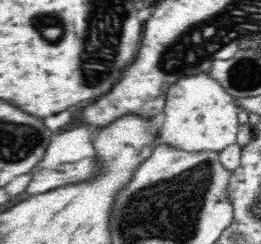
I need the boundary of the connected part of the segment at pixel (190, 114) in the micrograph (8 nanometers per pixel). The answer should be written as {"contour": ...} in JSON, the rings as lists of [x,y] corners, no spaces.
{"contour":[[[211,71],[181,76],[167,90],[164,99],[163,124],[156,145],[169,144],[189,152],[222,152],[226,146],[237,143],[238,103],[236,97],[226,91]]]}

